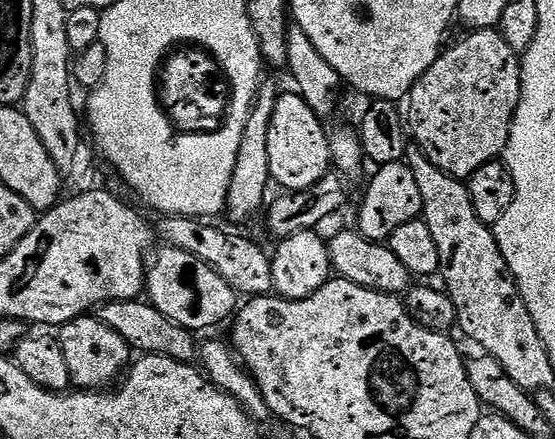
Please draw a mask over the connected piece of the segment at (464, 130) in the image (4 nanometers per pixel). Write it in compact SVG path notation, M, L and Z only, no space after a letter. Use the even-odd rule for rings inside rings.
M475 29L465 36L469 37L455 42L453 46L450 44L439 54L435 63L431 63L431 67L427 67L425 74L417 80L407 98L407 106L409 105L409 113L407 109L407 129L412 140L423 151L423 155L427 159L431 159L431 163L435 163L435 167L439 167L439 171L458 179L468 179L472 173L479 171L479 167L498 160L504 154L511 131L511 123L515 111L519 107L519 95L521 94L521 57L508 45L507 39L503 39L503 35L497 29Z

